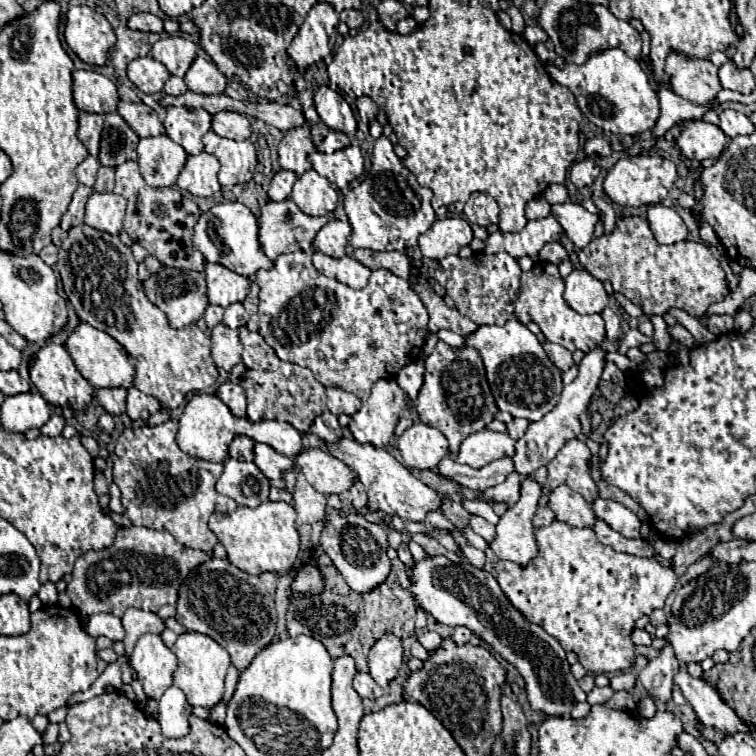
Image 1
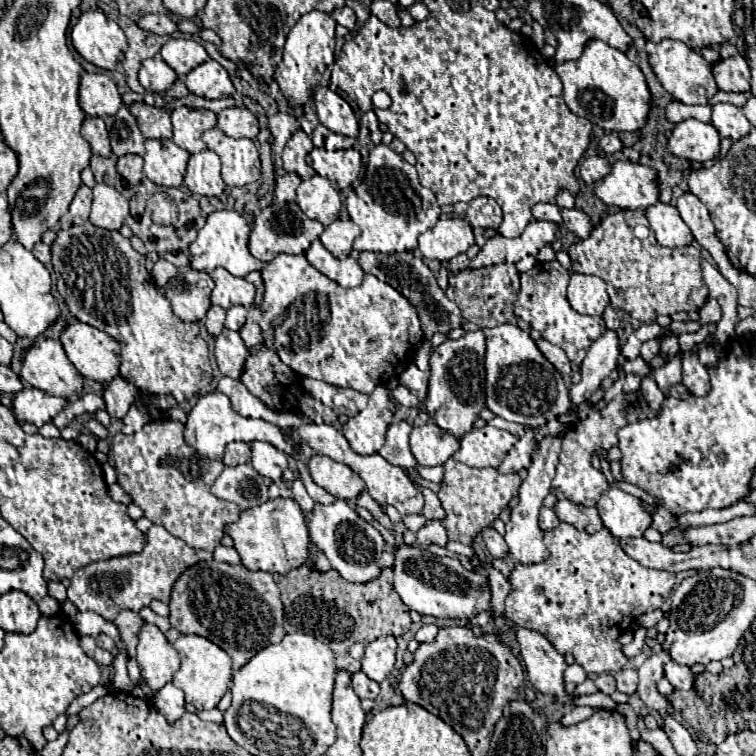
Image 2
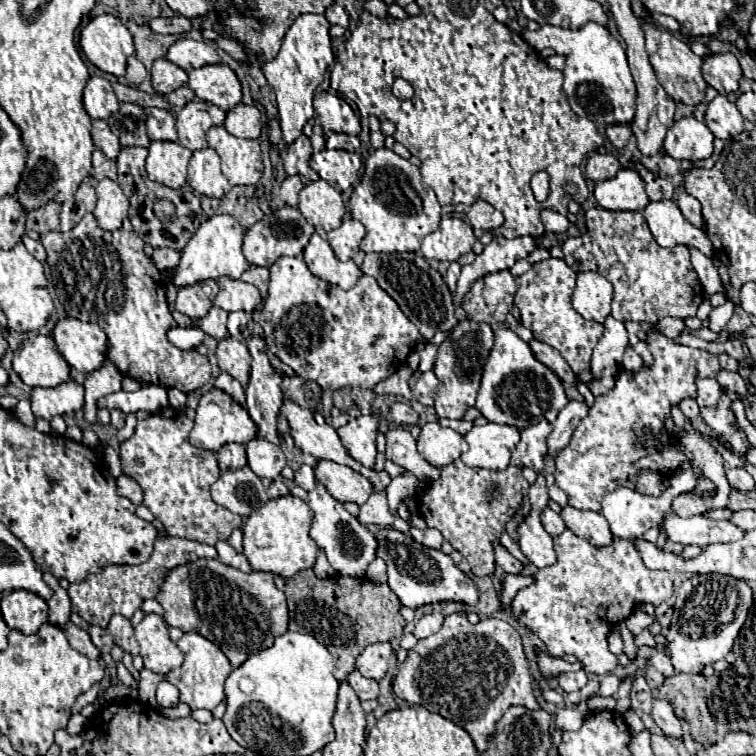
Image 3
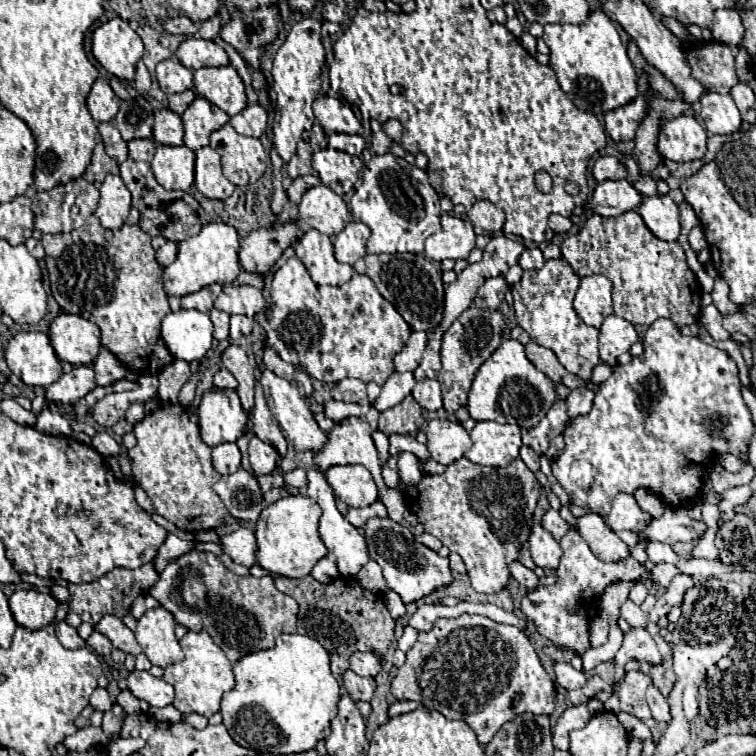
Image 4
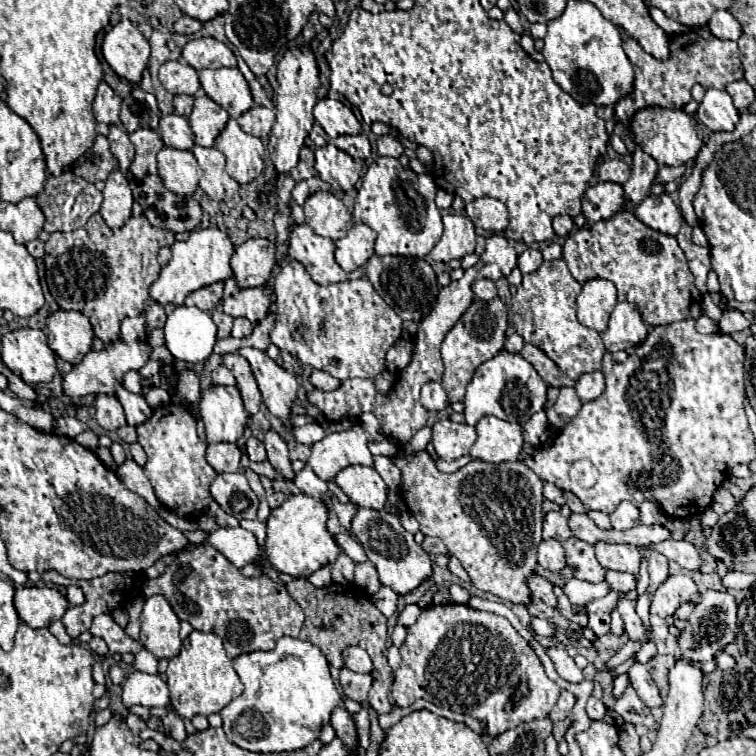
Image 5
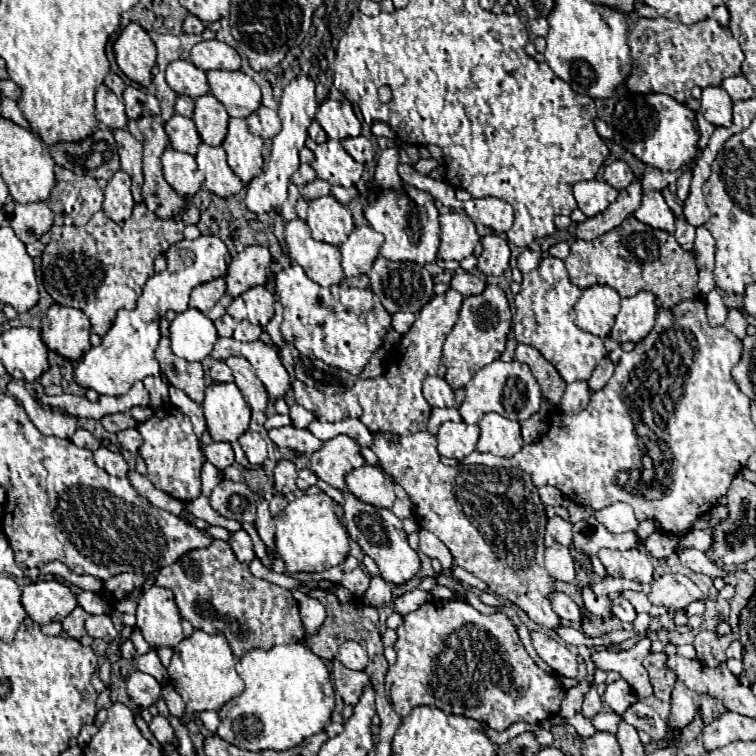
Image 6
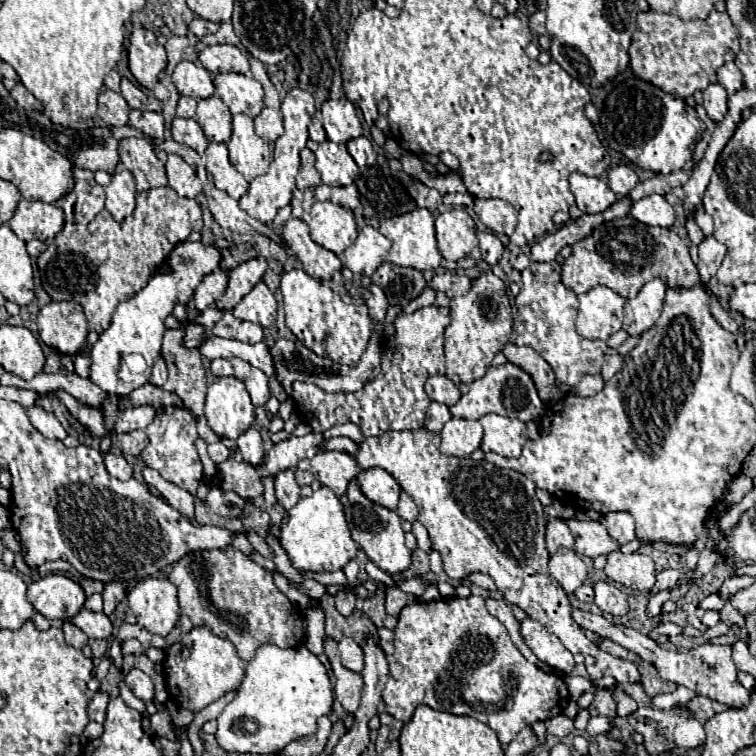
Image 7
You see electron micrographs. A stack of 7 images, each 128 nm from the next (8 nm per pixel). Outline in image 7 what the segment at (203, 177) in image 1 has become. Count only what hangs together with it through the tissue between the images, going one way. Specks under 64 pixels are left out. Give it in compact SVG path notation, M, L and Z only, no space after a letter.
M210 142L208 148L206 148L206 152L204 152L204 160L206 160L204 166L212 174L214 186L218 190L224 190L234 200L240 200L248 192L248 182L230 164L230 160L228 160L228 148L224 144Z

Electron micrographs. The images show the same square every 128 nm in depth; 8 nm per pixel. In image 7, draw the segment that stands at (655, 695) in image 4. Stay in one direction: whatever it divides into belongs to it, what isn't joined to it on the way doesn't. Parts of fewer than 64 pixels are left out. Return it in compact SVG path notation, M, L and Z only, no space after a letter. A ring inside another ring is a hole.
M426 428L414 432L388 430L380 436L366 438L360 444L356 460L362 468L384 468L386 472L390 472L394 480L400 484L400 488L416 502L420 510L418 520L426 526L434 544L432 548L442 554L444 572L452 580L460 582L472 572L488 574L494 580L496 588L502 592L506 602L520 606L532 620L540 622L544 628L548 628L548 632L556 634L572 654L584 656L590 680L600 680L602 676L614 676L620 684L640 682L640 672L636 664L632 664L630 660L614 658L608 652L602 652L594 642L590 642L584 636L584 630L572 620L572 606L568 594L564 592L564 588L560 588L558 580L552 578L548 572L548 550L544 542L546 514L534 492L536 490L534 482L520 472L496 468L486 460L478 462L478 460L460 460L454 456L444 456L438 448L440 448L440 436ZM664 622L664 624L658 624L648 636L650 636L652 640L656 640L656 638L662 636L662 634L666 634L666 636L678 636L678 634L682 634L682 628L676 626L676 624L672 624L672 622Z

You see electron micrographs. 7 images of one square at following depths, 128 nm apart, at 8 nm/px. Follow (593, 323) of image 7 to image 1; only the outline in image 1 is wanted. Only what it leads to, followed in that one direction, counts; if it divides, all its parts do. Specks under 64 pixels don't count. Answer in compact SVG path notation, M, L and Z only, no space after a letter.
M572 270L564 278L564 300L578 314L598 314L608 306L608 294L598 278L586 270Z

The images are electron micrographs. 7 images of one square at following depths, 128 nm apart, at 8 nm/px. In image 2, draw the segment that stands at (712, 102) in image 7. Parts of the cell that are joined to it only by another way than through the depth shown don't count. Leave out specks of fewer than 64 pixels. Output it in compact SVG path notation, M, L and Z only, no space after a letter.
M714 104L712 124L722 138L730 138L730 140L740 140L750 132L750 124L746 116L740 112L740 108L732 104Z

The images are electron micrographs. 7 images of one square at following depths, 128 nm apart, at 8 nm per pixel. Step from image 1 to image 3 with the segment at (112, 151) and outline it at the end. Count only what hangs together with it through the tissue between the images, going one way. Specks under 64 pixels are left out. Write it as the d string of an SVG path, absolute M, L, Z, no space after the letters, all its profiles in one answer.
M120 104L120 110L110 116L108 126L118 136L120 146L142 146L148 148L150 140L144 126L144 110L138 104Z

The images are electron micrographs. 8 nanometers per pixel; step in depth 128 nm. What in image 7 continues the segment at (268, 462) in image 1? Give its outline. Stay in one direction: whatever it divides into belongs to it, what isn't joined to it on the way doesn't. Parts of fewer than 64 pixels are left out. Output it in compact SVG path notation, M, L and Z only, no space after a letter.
M248 428L244 434L240 434L240 438L236 440L244 462L252 464L252 466L260 466L264 460L264 442L262 436L256 428Z

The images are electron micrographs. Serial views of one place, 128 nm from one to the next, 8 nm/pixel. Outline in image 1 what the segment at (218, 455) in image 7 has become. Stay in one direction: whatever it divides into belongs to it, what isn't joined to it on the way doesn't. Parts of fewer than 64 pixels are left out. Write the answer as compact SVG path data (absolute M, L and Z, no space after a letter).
M236 436L230 444L230 456L250 462L254 458L254 440L248 436Z

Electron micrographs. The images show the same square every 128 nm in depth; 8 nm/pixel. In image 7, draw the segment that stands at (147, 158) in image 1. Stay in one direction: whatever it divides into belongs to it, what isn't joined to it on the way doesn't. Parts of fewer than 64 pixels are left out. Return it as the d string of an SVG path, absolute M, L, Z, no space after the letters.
M168 154L164 166L166 166L168 184L170 184L170 188L174 188L178 192L178 196L196 198L202 192L202 182L196 176L194 168L190 164L186 164L180 156Z

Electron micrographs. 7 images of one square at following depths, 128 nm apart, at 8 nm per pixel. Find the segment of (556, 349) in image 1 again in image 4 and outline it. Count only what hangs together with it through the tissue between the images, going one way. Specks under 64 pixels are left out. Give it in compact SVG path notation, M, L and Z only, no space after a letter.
M528 342L528 344L526 344L526 356L528 356L528 360L530 360L538 370L542 370L554 384L562 382L562 384L566 384L566 386L570 386L570 388L578 388L578 386L584 384L582 378L570 374L570 372L558 362L558 358L556 358L556 354L554 354L552 350L548 350L548 348L544 348L544 346L536 344L536 342Z

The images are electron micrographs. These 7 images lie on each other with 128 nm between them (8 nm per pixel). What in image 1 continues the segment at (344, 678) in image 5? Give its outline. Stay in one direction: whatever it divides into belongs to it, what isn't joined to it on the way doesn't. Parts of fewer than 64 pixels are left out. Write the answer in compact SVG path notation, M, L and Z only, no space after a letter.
M358 672L354 676L354 690L362 698L370 698L370 700L376 700L376 698L382 696L382 688L372 680L370 674L364 674L364 672Z

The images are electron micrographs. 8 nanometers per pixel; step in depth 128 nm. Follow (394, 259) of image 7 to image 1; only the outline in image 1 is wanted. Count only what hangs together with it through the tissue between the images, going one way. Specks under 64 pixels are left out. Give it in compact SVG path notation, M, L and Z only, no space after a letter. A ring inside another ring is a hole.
M382 134L372 152L372 170L368 176L344 196L346 216L352 226L350 244L354 248L370 250L398 250L406 252L416 246L418 236L424 234L436 220L430 206L432 190L418 186L414 174L402 166L400 158L394 154L390 140ZM412 180L412 182L410 182Z

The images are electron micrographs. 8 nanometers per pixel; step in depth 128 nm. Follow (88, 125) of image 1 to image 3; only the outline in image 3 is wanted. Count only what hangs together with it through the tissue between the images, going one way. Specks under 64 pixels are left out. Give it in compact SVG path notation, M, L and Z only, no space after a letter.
M92 120L92 142L96 148L100 148L110 160L116 160L118 158L118 152L122 150L120 148L120 142L118 138L110 132L108 124L104 120Z

